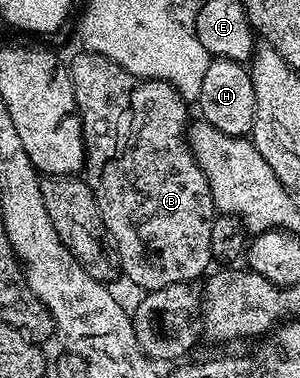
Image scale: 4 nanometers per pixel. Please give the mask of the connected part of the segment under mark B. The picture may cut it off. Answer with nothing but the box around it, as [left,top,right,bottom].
[70,52,218,292]

